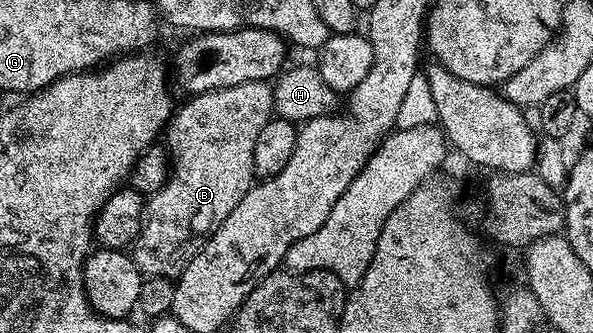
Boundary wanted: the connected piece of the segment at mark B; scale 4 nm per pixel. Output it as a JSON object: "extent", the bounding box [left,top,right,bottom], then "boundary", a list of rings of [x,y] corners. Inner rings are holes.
{"extent":[132,81,274,279],"boundary":[[[269,81],[210,90],[207,94],[193,95],[183,106],[181,103],[177,107],[164,131],[164,146],[172,159],[172,173],[156,193],[149,195],[144,206],[142,227],[132,243],[132,257],[143,276],[178,279],[184,268],[188,268],[190,261],[201,252],[207,238],[216,233],[224,220],[228,220],[232,208],[236,208],[236,204],[240,204],[255,185],[256,136],[260,136],[260,128],[270,122],[274,113],[274,87]]]}

